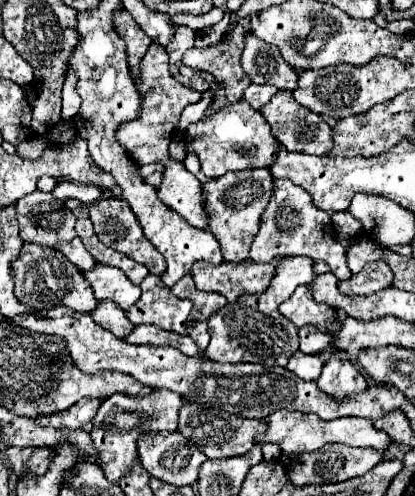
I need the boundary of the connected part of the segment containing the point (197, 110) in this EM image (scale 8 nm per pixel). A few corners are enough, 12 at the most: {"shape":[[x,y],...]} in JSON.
{"shape":[[206,92],[196,104],[188,105],[181,114],[178,130],[200,121],[212,101]]}

